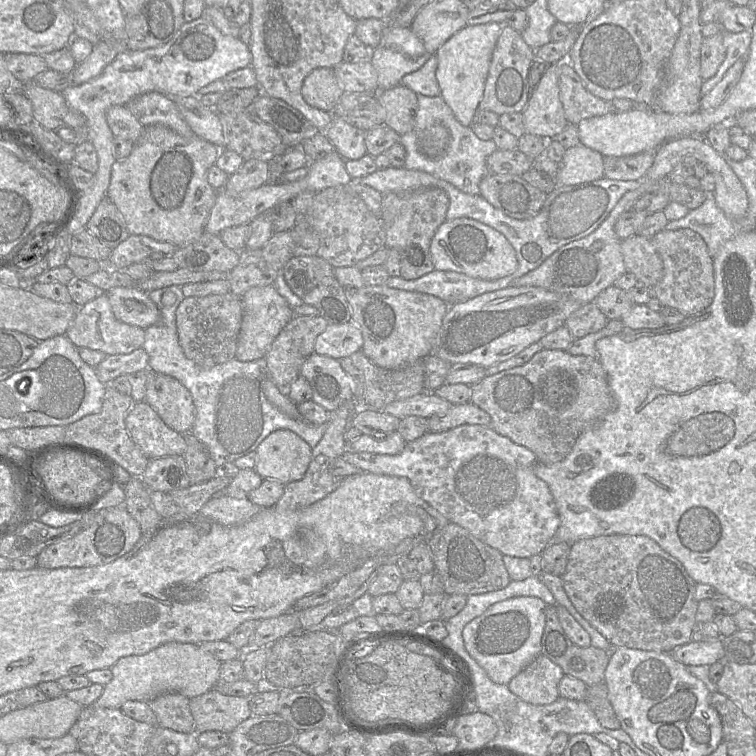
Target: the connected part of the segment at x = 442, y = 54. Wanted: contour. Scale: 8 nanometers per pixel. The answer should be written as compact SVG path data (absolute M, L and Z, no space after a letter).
M498 22L467 25L452 35L435 53L438 58L436 79L440 96L463 126L471 126L483 97L490 62L502 26Z

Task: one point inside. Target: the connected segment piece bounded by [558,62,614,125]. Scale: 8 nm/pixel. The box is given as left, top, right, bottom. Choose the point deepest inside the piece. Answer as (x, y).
(578, 104)

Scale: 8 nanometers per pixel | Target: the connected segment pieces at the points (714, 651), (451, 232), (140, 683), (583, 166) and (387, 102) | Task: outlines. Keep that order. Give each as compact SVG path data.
M721 639L700 640L676 647L669 654L684 665L712 665L723 657L724 648Z
M472 218L443 222L431 240L430 255L436 270L454 271L482 280L497 280L513 274L518 268L515 249L506 237Z
M168 642L143 655L131 655L120 658L112 667L112 680L104 686L101 697L94 702L93 707L121 709L129 700L149 702L164 693L178 693L189 699L200 696L219 682L221 662L210 653L204 651L200 645L191 643Z
M582 144L565 149L556 186L577 185L604 177L603 156Z
M399 84L393 88L378 92L378 100L386 111L385 125L400 136L415 126L418 110L417 94Z

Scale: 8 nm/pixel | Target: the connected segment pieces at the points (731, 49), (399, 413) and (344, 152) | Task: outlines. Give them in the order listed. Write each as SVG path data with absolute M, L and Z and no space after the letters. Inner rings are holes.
M750 30L739 33L724 32L723 45L726 48L726 57L719 66L716 74L708 80L703 81L701 86L701 95L708 94L717 83L725 76L726 72L741 58L745 58L749 52L752 41Z
M423 392L404 400L391 402L382 411L399 419L407 416L429 418L433 415L444 414L452 405L433 392Z
M333 115L328 128L319 132L324 132L344 160L357 160L367 154L366 131L349 124L338 116Z

